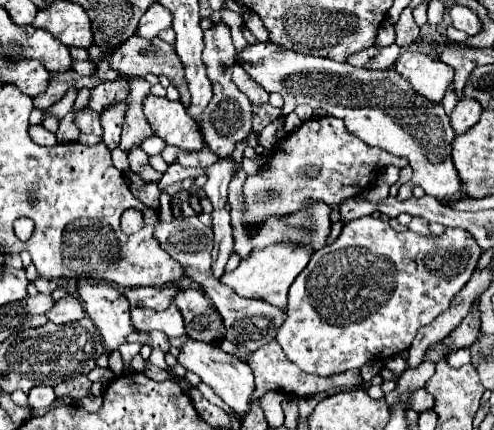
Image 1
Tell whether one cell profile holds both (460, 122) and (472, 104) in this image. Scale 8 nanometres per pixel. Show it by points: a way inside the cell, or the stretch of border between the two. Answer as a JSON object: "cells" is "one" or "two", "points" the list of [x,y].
{"cells":"one","points":[[459,117]]}

